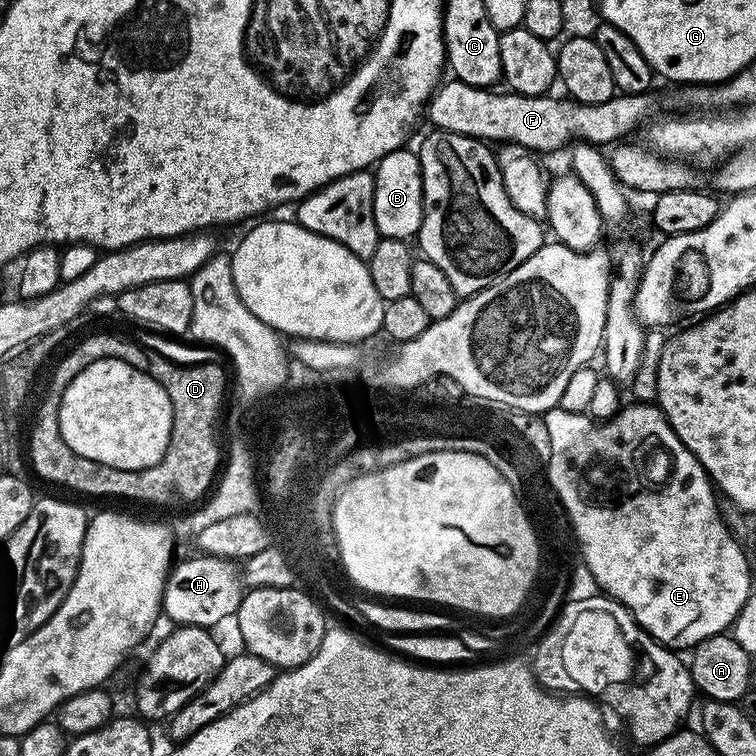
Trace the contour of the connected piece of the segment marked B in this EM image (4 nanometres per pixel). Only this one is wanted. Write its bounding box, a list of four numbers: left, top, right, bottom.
[374,146,424,241]

